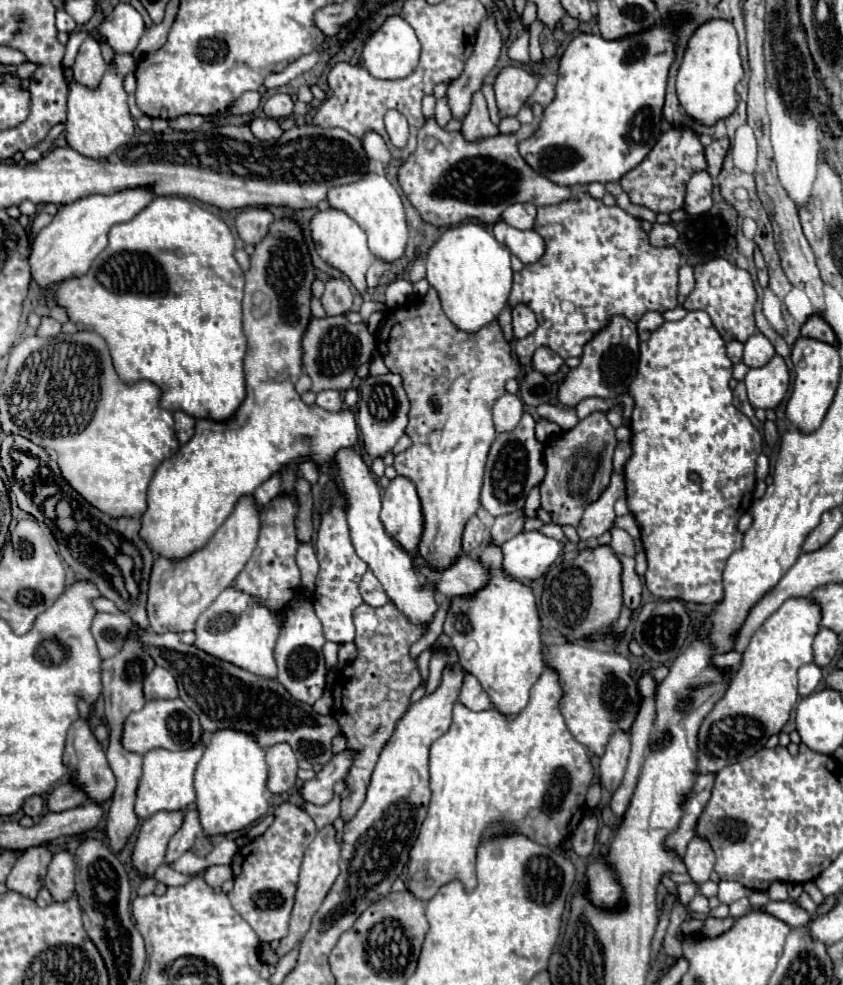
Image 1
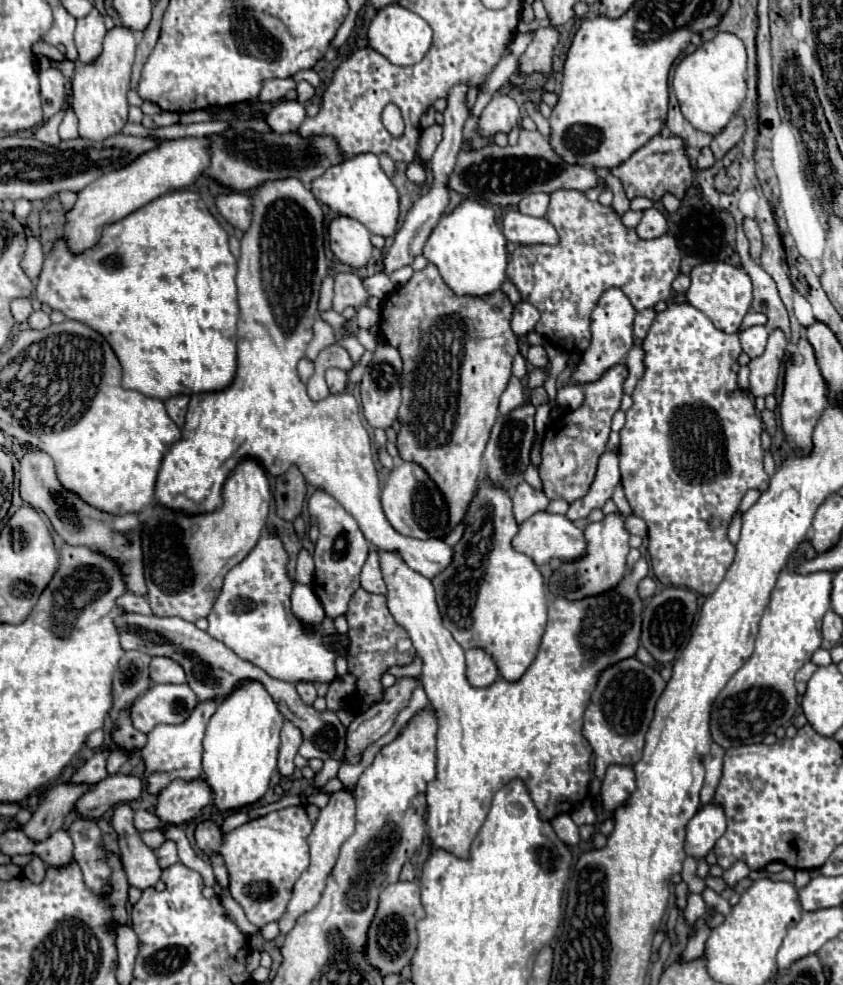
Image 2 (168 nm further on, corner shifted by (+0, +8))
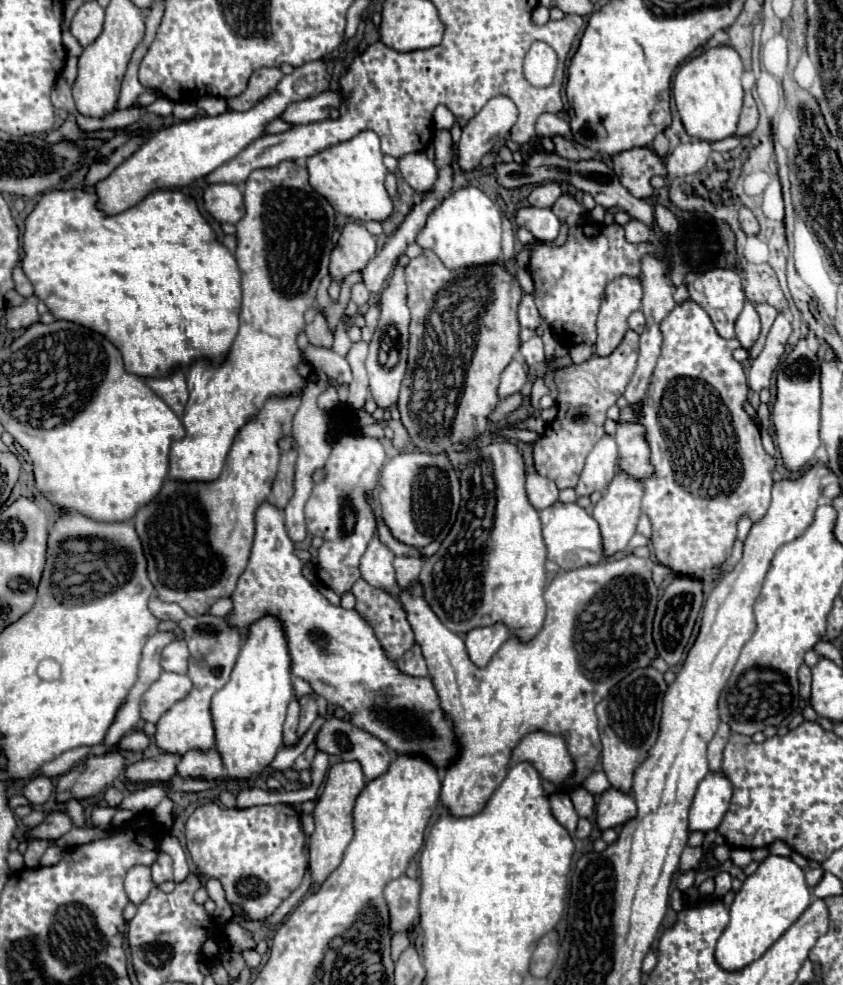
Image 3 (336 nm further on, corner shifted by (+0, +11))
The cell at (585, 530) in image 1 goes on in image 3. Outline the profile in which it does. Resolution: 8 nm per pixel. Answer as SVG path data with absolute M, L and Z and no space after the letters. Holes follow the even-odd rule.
M604 434L594 450L586 458L586 466L580 474L580 482L576 486L578 496L590 496L596 490L604 490L614 476L614 466L618 460L618 446L614 436Z

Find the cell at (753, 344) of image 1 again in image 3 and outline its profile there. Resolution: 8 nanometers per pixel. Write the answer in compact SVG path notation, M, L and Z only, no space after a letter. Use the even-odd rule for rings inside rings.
M746 300L744 310L740 312L736 320L736 338L748 350L756 342L758 336L760 336L760 316L756 312L756 304Z

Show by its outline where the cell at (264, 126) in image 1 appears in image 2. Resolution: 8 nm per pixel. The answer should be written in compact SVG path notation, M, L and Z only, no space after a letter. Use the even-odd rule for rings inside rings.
M280 101L270 109L270 113L264 115L264 121L276 133L290 133L298 131L304 117L304 105L300 105L298 101Z

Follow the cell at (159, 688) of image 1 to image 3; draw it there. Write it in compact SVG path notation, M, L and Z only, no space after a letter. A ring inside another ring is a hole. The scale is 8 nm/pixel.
M182 638L170 642L164 652L162 652L162 668L168 672L176 672L176 674L186 674L188 670L188 646Z

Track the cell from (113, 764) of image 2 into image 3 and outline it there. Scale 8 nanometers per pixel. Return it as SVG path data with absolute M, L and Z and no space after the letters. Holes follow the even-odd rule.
M130 732L120 740L118 748L120 750L146 750L148 744L150 744L150 736L146 736L144 732Z

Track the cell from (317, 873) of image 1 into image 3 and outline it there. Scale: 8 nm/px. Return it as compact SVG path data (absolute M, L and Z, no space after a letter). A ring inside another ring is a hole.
M356 760L354 762L336 762L334 766L330 766L324 790L322 790L322 794L316 802L314 814L312 814L314 824L316 824L316 830L310 838L310 868L312 868L314 888L318 888L328 878L328 874L338 868L342 854L352 840L352 832L354 832L352 830L352 808L364 786L366 786L366 778L364 778L360 762L356 762Z

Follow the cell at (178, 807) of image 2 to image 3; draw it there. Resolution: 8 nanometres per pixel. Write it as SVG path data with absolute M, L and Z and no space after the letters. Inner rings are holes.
M194 748L192 752L186 752L182 756L182 762L178 764L178 772L182 776L198 776L206 780L216 780L216 778L224 778L226 768L216 748L210 748L208 752L196 752Z

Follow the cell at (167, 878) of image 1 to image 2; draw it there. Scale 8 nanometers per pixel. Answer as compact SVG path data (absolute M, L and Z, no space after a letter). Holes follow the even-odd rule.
M128 805L116 807L112 815L112 827L118 833L118 845L122 851L122 865L128 883L146 889L154 887L162 875L156 853L142 841L140 831L134 827L134 811Z

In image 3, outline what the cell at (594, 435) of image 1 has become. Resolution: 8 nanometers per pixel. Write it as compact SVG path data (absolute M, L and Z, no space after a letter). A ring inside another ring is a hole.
M628 330L624 340L612 354L608 356L594 354L590 360L582 364L564 366L554 372L554 382L558 388L556 396L558 414L550 424L546 424L546 432L534 444L534 466L538 474L554 480L560 490L574 488L578 484L578 476L584 468L588 452L604 436L606 410L612 404L616 404L618 396L622 396L622 392L626 390L626 384L636 368L636 360L638 360L638 334L634 330Z

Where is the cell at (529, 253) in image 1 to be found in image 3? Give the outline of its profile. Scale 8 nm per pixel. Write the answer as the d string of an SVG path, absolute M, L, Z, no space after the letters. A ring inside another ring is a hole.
M520 208L516 222L518 226L530 230L536 240L554 240L560 230L560 220L550 208Z

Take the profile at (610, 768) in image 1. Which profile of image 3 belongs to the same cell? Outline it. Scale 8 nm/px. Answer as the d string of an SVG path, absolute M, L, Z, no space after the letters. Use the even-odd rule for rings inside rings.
M610 788L598 798L596 824L600 830L618 828L624 822L632 820L634 816L636 816L636 804L632 794L624 794L616 788Z

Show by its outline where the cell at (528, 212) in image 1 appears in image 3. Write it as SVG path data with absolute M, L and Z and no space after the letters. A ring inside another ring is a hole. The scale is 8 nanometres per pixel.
M542 184L530 194L530 204L536 208L550 208L558 198L562 196L562 186L560 184Z

